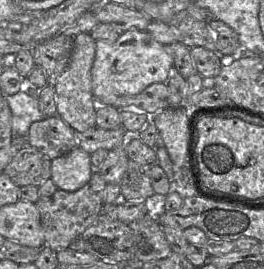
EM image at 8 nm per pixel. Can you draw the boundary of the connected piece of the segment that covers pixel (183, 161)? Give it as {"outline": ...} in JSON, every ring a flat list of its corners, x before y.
{"outline":[[169,107,152,115,152,122,163,138,164,147,172,161,176,191,183,197,195,195,187,168,189,116,185,107]]}

